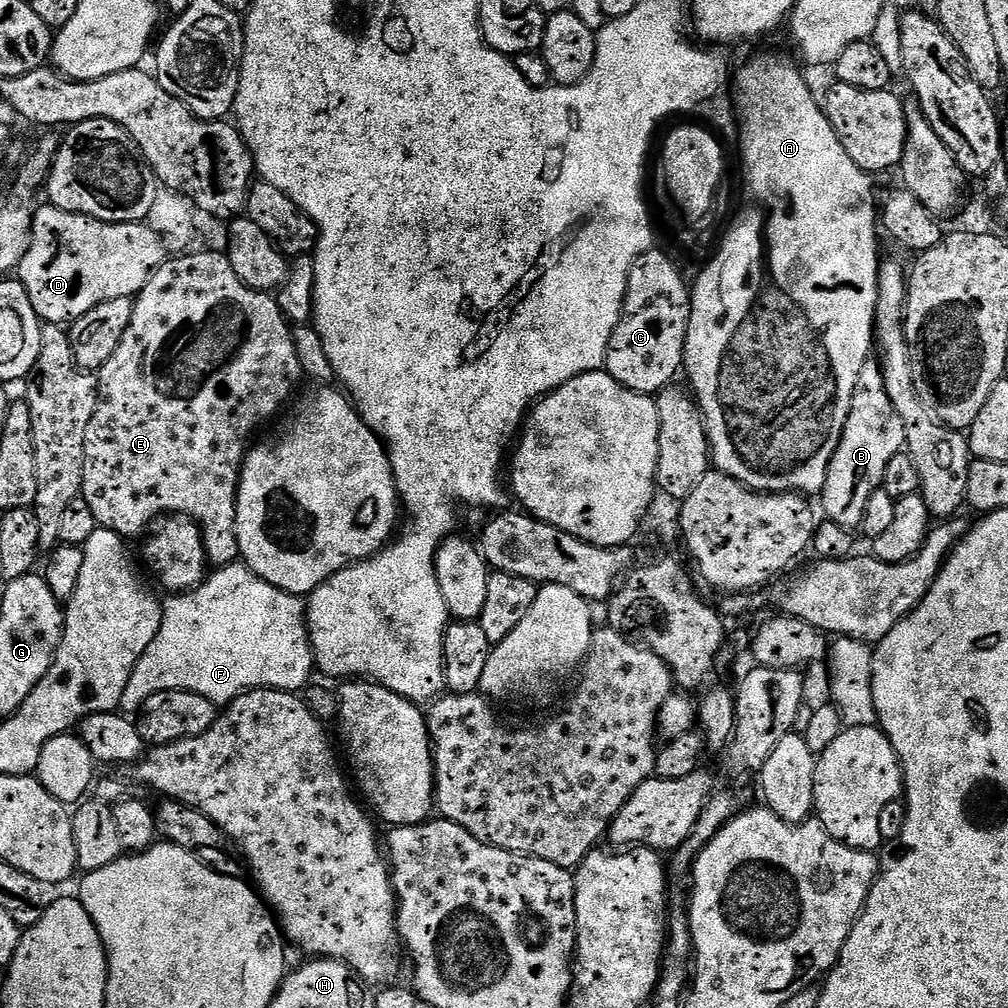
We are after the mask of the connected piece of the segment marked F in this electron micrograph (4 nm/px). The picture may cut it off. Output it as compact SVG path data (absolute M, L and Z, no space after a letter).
M237 562L225 568L216 568L204 583L192 591L172 594L167 598L169 600L165 599L162 604L162 626L154 642L150 642L146 654L142 654L134 666L130 682L126 682L126 690L122 694L125 713L139 713L150 694L166 690L202 694L202 698L210 698L216 705L224 706L238 699L242 693L253 692L256 688L299 693L309 687L314 661L308 637L306 604L301 597L283 592L261 576L255 576L247 564Z

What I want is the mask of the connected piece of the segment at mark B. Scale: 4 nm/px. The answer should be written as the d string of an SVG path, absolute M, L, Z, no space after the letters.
M869 362L858 378L854 402L850 406L850 418L846 418L846 430L842 442L828 467L822 499L823 515L829 521L849 530L859 529L862 514L866 514L866 502L885 483L891 460L905 447L902 418L890 400L884 385L884 372L879 363Z

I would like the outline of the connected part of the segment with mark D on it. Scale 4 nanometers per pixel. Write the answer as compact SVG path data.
M45 203L32 219L30 250L22 258L18 279L45 325L70 326L102 302L135 297L165 259L164 242L147 223L104 224Z

